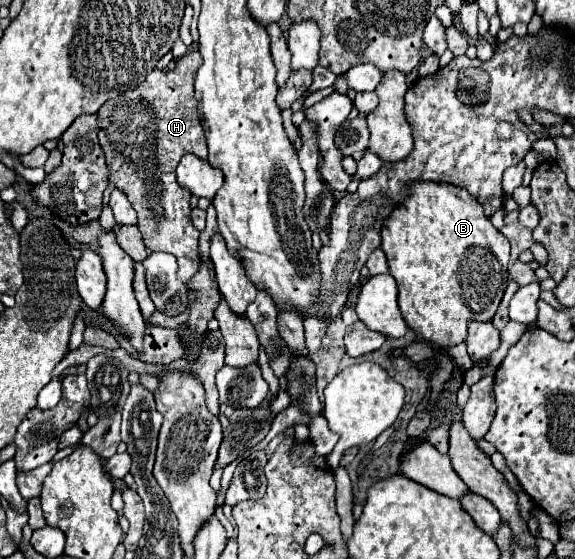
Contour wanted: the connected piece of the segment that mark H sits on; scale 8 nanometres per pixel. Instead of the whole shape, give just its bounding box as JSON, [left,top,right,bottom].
[98,51,208,283]

